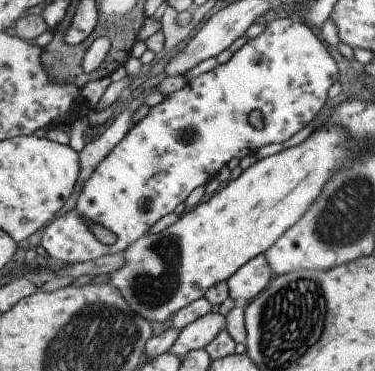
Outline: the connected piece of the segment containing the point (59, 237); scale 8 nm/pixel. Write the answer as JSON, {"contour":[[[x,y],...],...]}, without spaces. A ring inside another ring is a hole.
{"contour":[[[284,18],[270,21],[265,25],[264,31],[256,37],[246,40],[246,43],[239,47],[223,64],[216,64],[215,67],[207,72],[201,73],[195,78],[190,78],[186,81],[181,89],[178,89],[170,95],[164,96],[158,104],[149,107],[145,117],[136,122],[127,132],[126,135],[112,148],[112,151],[96,165],[94,171],[82,182],[77,193],[74,207],[62,215],[50,220],[39,233],[39,240],[37,243],[44,248],[48,257],[62,263],[74,264],[76,262],[85,262],[93,260],[108,254],[115,254],[122,252],[126,249],[135,239],[144,236],[155,223],[166,214],[170,214],[171,211],[183,203],[186,196],[194,187],[200,187],[205,185],[208,181],[213,179],[218,173],[218,170],[230,161],[232,157],[240,159],[247,154],[254,154],[260,147],[286,141],[289,137],[292,137],[297,131],[300,131],[306,123],[312,121],[315,115],[322,109],[326,101],[328,101],[327,91],[330,85],[337,81],[339,71],[336,62],[332,59],[329,51],[325,48],[325,45],[311,32],[311,29],[304,24],[295,21],[294,19]],[[258,109],[262,113],[263,125],[262,129],[254,129],[248,124],[248,113]],[[90,223],[94,225],[100,225],[104,229],[108,229],[112,235],[114,235],[114,243],[111,245],[102,244],[94,235],[90,232]]]}

